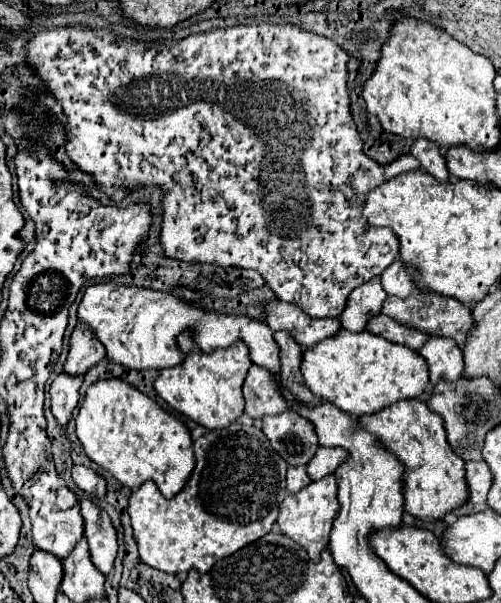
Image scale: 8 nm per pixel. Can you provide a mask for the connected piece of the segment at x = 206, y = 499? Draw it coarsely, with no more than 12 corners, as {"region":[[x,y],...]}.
{"region":[[258,425],[130,495],[140,561],[208,573],[270,533],[288,465]]}

